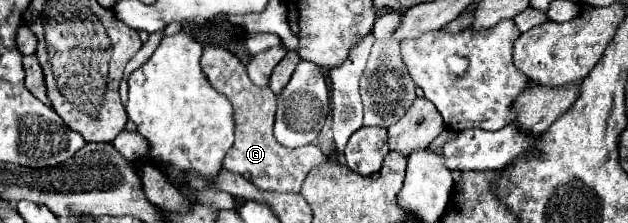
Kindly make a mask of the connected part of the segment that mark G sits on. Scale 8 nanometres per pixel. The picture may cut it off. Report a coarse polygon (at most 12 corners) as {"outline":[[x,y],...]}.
{"outline":[[205,47],[201,69],[235,111],[223,169],[263,191],[299,193],[327,161],[319,145],[273,137],[275,95]]}

